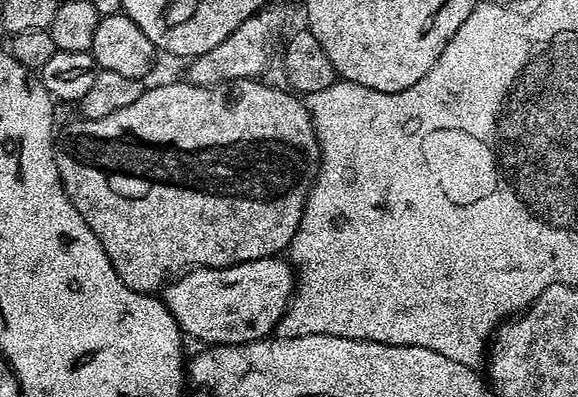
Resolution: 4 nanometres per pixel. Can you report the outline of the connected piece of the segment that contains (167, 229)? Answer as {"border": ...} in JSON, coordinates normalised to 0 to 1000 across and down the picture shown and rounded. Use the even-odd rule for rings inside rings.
{"border":[[[408,199],[403,209],[386,212],[372,224],[346,219],[341,209],[277,209],[272,219],[258,217],[218,275],[202,275],[190,295],[168,300],[133,297],[133,310],[118,320],[118,332],[102,343],[97,363],[97,403],[114,496],[142,537],[142,557],[163,577],[163,597],[190,647],[197,688],[225,728],[244,738],[270,738],[292,708],[313,695],[334,673],[396,673],[426,657],[469,652],[497,635],[509,587],[526,544],[526,519],[540,463],[554,431],[554,358],[547,343],[547,317],[533,282],[531,257],[514,244],[503,227],[483,229],[478,219],[450,199]]]}

